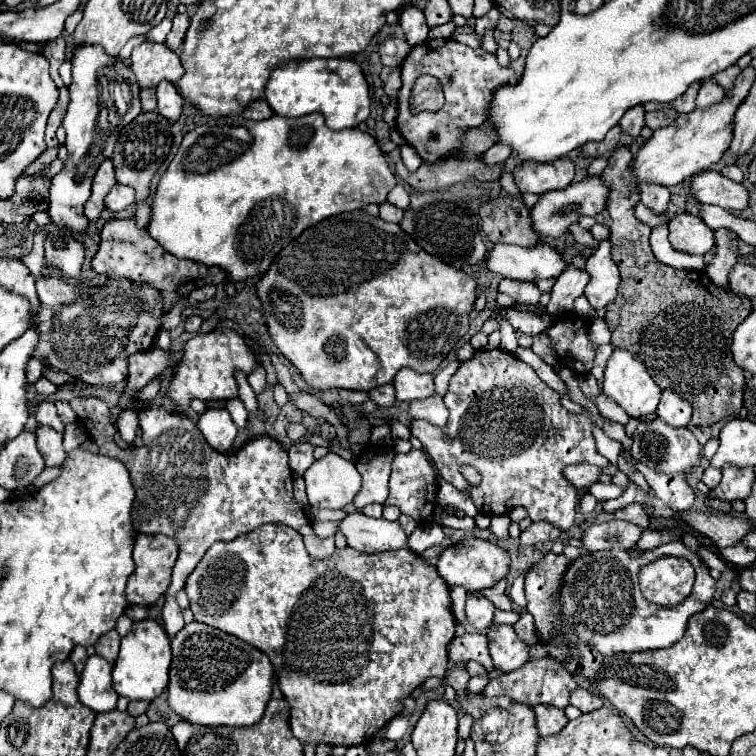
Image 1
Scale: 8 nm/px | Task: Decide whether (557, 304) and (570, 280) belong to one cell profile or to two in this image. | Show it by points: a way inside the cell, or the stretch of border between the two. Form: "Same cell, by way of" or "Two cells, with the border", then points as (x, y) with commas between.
Same cell, by way of (559, 290)

